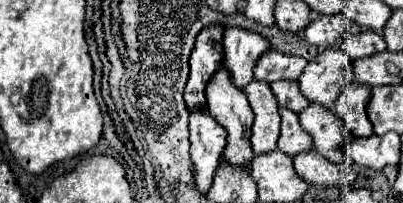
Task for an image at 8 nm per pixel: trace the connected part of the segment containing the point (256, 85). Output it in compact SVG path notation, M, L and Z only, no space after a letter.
M252 81L244 89L250 107L254 111L254 125L252 125L252 151L254 155L270 153L276 149L276 141L280 135L280 113L278 101L274 99L270 85L262 81Z

